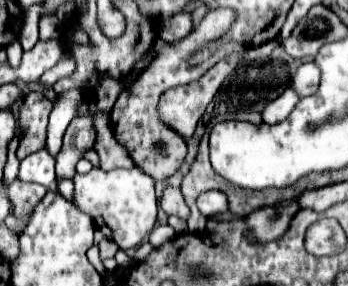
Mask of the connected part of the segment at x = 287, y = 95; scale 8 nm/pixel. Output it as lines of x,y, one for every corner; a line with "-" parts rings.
286,89
278,99
270,101
266,105
266,109
262,111
262,121
264,123
280,123
288,117
288,113
292,113
292,109
298,105
300,95
296,95
296,91

